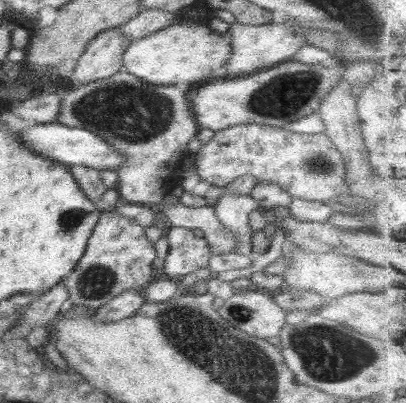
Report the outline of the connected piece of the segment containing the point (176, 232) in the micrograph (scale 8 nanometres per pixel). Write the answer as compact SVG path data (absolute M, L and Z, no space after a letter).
M166 227L167 254L164 258L165 279L179 282L197 269L207 266L211 253L203 238L197 238L192 230L183 227Z

